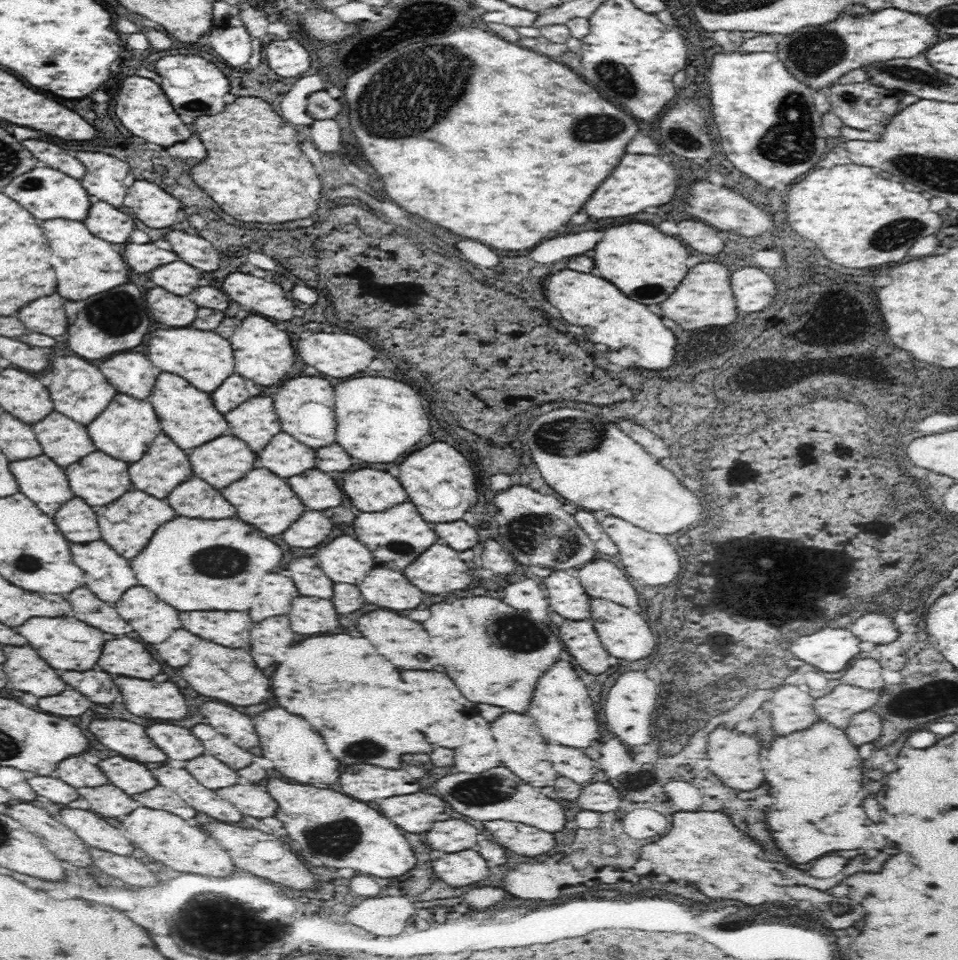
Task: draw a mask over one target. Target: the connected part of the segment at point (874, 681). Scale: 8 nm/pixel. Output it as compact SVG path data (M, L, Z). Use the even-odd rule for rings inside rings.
M856 656L854 660L850 660L850 666L846 668L846 672L842 672L840 684L850 684L856 688L866 688L866 690L876 690L876 688L886 690L882 680L882 670L884 668L878 660Z

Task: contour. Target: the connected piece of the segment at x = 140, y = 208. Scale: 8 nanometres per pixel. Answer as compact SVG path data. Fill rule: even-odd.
M132 180L128 186L128 194L124 206L136 214L150 228L168 228L178 220L178 210L182 210L182 202L164 192L160 186L150 184L146 180Z

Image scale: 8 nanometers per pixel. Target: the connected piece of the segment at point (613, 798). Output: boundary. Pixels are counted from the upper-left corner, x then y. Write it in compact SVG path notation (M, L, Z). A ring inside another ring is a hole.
M594 782L582 790L578 796L578 806L592 812L614 812L626 806L626 800L614 786L610 786L610 782Z

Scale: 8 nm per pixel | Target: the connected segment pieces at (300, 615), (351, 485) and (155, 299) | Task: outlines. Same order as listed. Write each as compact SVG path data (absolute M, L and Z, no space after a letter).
M310 596L294 598L288 618L296 634L326 634L338 626L338 614L332 602Z
M372 468L344 472L342 490L362 512L384 512L386 508L408 502L406 490L394 476Z
M154 286L144 298L148 302L152 320L162 322L166 328L192 328L190 324L198 316L200 306L196 302L176 296L166 288Z

